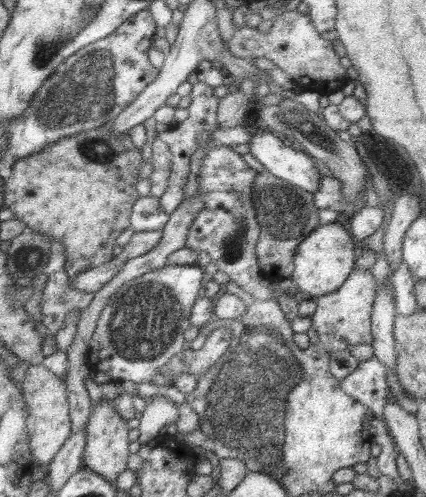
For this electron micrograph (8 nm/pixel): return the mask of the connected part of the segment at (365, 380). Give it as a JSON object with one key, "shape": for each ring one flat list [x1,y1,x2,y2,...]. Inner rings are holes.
{"shape":[[373,356,368,361,361,361,355,372,349,374,340,383,344,393,367,405,381,420,383,420,383,407,389,394,384,366]]}

